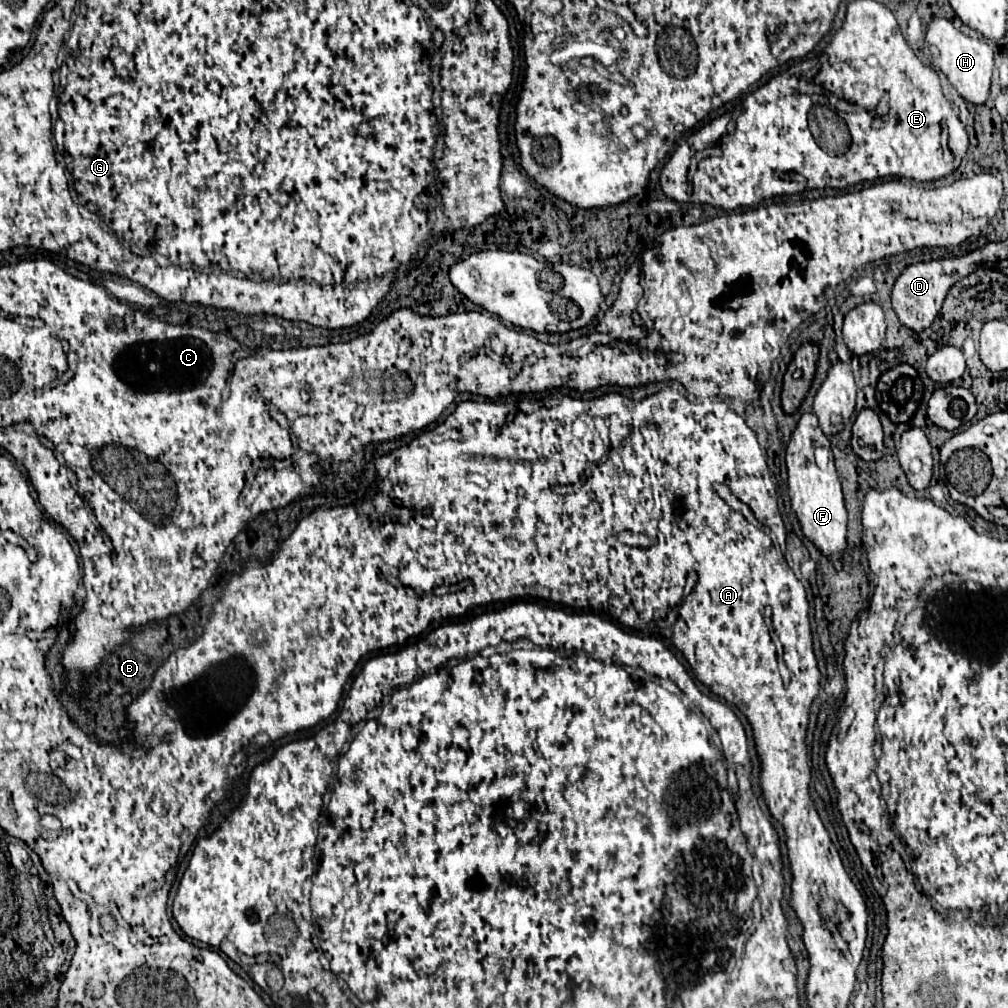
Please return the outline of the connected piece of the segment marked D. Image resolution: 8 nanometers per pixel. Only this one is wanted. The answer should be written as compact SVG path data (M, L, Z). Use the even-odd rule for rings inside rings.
M979 249L971 251L967 255L955 257L955 259L937 259L937 261L921 261L921 263L913 263L907 265L903 269L903 273L897 277L895 285L893 285L893 309L897 313L897 317L901 319L901 323L913 331L921 331L925 327L929 327L933 323L933 319L937 317L943 299L949 291L949 287L953 283L957 283L961 277L967 277L971 271L975 271L979 267Z

